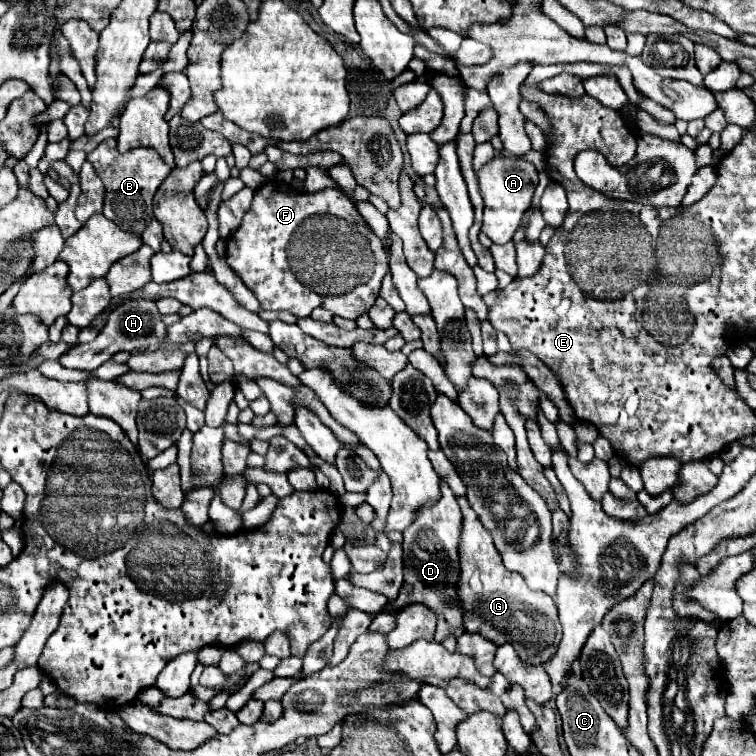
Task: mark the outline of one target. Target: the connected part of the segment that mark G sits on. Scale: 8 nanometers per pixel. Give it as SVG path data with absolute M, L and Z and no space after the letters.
M464 497L458 499L462 515L464 515L464 529L462 529L462 537L460 537L460 563L462 563L462 571L460 571L460 599L464 605L464 627L470 633L480 633L486 639L490 639L496 645L504 645L510 643L514 645L518 657L528 663L528 665L540 665L546 663L552 655L556 655L556 647L560 645L562 639L562 627L556 615L556 603L550 595L544 595L542 591L532 591L526 587L524 579L518 573L508 571L502 565L500 553L494 547L492 535L482 527L478 515L470 509L468 501Z

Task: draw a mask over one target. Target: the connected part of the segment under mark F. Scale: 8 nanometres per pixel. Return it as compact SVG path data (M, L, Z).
M282 179L266 181L254 195L242 225L226 239L226 263L254 291L262 309L286 309L296 317L310 317L316 307L328 309L344 319L358 319L374 305L382 277L388 273L388 253L356 205L340 189L304 193Z

